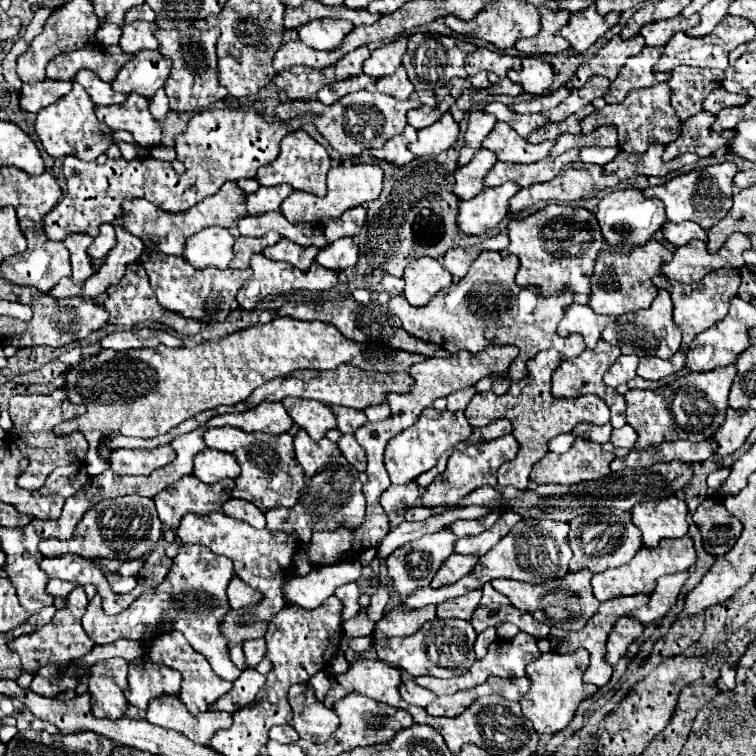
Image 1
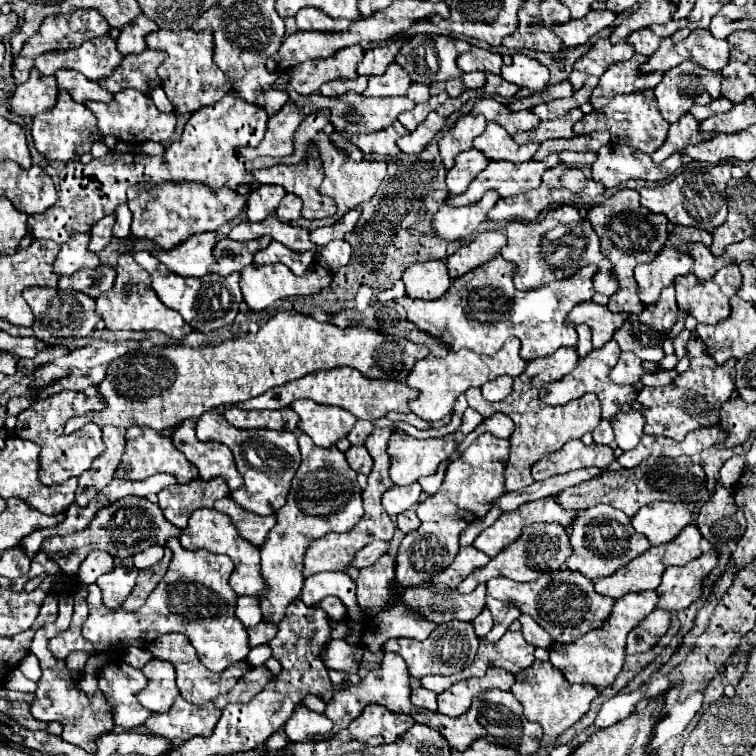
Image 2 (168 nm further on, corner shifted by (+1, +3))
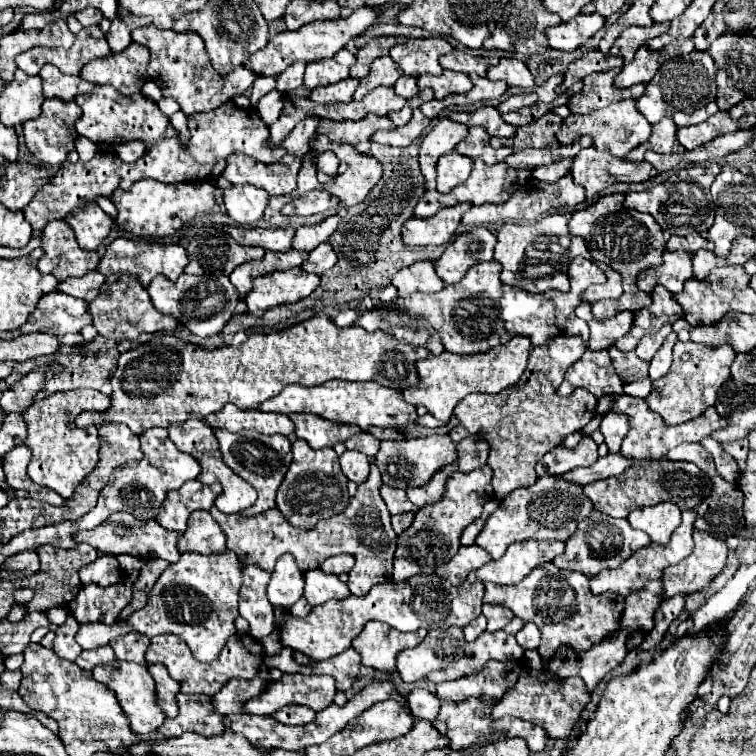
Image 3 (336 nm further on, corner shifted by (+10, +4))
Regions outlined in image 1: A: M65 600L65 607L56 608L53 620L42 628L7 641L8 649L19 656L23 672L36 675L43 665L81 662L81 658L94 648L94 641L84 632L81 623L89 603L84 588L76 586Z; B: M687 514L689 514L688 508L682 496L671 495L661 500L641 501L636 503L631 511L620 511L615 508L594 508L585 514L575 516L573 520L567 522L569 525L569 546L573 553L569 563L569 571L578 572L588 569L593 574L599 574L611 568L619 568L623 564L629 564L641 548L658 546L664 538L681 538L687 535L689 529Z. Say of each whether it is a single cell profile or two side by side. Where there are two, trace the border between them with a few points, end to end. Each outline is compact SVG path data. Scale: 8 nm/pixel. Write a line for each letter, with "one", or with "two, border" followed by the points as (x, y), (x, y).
A: one
B: two, border (631, 511), (630, 519), (640, 531), (643, 546)

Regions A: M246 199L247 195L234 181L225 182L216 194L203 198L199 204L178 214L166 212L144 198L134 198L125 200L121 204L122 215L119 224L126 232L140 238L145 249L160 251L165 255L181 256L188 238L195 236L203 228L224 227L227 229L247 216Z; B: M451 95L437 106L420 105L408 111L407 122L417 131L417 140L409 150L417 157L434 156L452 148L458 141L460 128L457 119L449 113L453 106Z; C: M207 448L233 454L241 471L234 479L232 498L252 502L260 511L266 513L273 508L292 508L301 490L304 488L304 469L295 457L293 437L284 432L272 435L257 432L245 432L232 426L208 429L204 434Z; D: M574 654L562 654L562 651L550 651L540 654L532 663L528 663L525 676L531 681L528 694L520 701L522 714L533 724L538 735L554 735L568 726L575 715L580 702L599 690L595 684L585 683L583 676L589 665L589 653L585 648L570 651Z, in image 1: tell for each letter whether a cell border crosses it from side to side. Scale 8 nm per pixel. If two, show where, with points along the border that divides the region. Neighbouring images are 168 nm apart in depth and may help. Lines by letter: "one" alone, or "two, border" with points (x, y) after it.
A: one
B: two, border (448, 112), (433, 123), (416, 130)
C: one
D: one

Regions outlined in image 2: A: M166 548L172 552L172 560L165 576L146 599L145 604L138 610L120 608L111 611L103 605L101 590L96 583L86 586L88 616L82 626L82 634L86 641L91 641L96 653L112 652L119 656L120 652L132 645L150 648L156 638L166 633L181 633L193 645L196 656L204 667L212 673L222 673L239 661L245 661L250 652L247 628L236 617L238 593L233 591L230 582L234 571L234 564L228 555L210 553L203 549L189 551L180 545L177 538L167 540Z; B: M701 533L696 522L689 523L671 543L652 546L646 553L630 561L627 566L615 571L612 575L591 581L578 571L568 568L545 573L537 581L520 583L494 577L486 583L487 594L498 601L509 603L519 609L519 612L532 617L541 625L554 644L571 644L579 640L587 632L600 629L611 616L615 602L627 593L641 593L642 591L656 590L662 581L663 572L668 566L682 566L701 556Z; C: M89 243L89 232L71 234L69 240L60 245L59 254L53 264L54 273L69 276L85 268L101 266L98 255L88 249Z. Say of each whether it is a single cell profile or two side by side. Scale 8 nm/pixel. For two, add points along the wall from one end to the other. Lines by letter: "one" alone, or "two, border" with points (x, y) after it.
A: one
B: two, border (594, 581), (593, 587), (596, 592), (616, 599)
C: one

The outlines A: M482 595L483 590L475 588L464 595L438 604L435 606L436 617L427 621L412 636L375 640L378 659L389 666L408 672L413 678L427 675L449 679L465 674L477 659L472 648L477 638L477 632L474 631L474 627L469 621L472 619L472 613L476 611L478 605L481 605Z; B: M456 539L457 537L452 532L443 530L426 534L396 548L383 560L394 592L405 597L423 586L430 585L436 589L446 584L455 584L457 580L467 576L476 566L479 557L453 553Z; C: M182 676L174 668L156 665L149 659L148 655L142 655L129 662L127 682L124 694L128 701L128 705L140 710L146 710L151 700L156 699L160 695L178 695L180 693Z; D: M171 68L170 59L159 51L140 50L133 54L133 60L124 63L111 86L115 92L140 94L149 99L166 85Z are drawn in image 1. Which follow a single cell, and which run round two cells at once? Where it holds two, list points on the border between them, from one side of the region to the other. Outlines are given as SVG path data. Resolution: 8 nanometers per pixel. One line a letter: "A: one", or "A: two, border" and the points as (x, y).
A: two, border (436, 617), (457, 617), (469, 620)
B: two, border (453, 553), (439, 566), (429, 584)
C: one
D: one

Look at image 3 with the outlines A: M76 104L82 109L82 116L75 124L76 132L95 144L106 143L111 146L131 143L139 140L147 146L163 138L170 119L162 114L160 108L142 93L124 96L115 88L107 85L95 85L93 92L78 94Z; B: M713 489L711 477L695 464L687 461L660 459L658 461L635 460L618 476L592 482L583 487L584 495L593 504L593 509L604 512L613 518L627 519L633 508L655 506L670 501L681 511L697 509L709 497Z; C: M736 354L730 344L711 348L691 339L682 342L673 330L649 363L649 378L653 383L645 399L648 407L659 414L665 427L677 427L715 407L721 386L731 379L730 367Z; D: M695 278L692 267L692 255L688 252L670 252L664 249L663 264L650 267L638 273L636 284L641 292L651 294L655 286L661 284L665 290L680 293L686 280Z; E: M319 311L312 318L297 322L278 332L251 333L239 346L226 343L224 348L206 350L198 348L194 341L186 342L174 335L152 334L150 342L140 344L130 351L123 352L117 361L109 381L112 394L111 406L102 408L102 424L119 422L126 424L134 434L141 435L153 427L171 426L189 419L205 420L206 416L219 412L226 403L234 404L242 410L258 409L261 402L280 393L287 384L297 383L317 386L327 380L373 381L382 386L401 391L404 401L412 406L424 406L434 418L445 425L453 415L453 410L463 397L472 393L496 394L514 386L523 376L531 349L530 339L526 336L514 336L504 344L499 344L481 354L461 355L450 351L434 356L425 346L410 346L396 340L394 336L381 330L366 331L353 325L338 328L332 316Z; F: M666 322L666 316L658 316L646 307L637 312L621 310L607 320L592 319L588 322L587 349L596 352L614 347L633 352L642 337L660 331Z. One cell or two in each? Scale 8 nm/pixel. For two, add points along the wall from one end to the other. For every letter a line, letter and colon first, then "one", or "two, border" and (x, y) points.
A: one
B: one
C: two, border (677, 339), (673, 343), (672, 361), (667, 372), (662, 377), (653, 381)
D: one
E: two, border (429, 352), (414, 364), (417, 377), (415, 382), (400, 390)
F: two, border (633, 312), (629, 329), (618, 337), (611, 346)

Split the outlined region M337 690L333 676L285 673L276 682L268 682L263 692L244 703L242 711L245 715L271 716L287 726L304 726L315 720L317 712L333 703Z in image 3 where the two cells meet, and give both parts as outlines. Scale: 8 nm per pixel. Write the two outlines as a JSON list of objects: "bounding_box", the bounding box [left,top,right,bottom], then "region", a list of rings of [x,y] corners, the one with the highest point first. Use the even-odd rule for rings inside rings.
[{"bounding_box":[243,673,337,716],"region":[[[285,673],[281,679],[268,682],[267,687],[255,698],[251,698],[243,704],[243,713],[245,715],[271,716],[275,712],[281,711],[286,705],[304,705],[312,708],[315,712],[330,706],[335,699],[337,693],[337,685],[333,676],[328,675],[302,675],[300,673]]]},{"bounding_box":[274,705,315,726],"region":[[[286,705],[281,711],[275,712],[274,719],[287,726],[304,726],[315,720],[315,710],[304,705]]]}]

